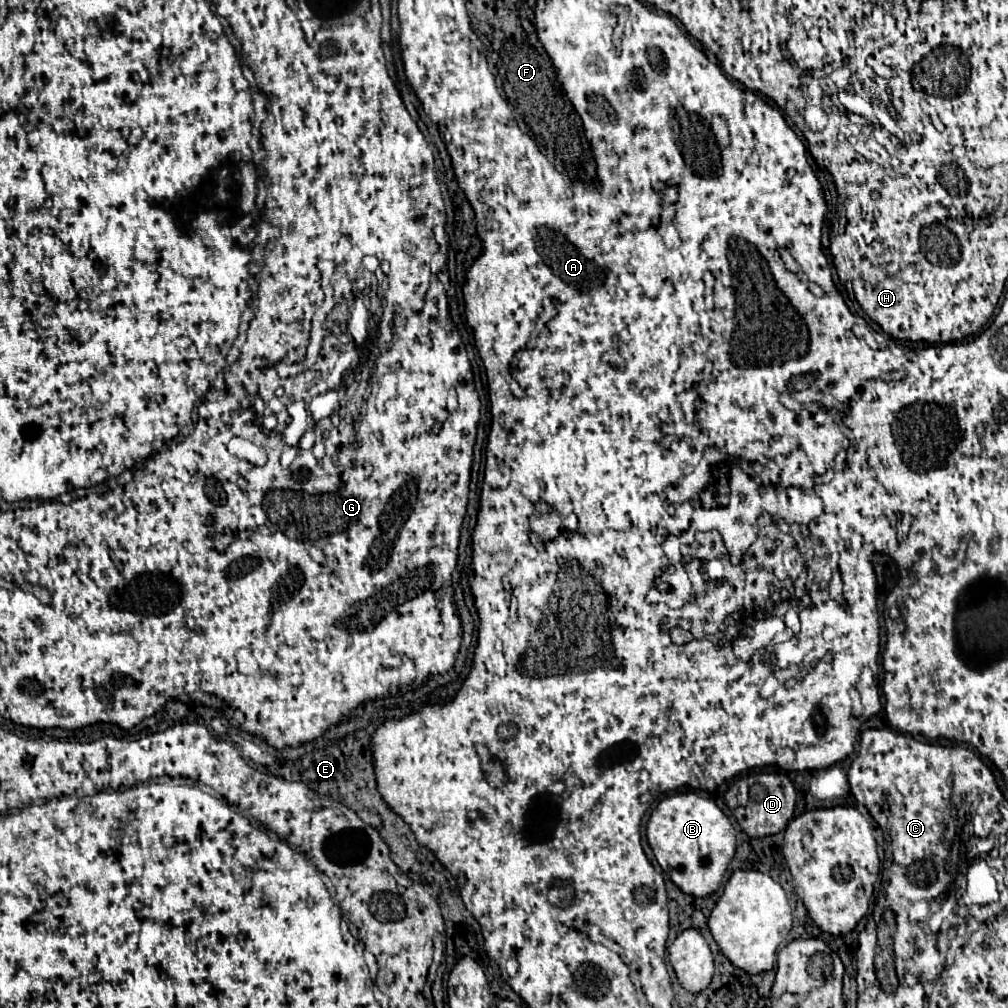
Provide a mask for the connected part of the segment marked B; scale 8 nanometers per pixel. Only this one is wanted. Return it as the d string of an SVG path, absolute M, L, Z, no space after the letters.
M693 791L669 795L657 805L647 823L647 841L669 879L693 897L715 893L735 855L735 829L731 821L715 801Z

